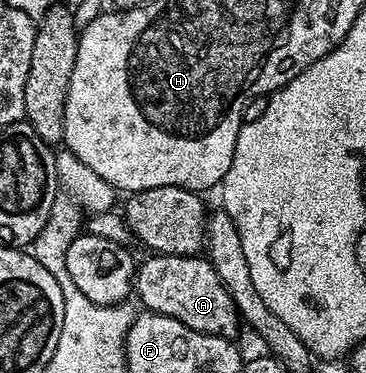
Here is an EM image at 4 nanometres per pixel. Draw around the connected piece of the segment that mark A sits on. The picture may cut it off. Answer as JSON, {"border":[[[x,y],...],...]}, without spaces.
{"border":[[[150,253],[145,263],[135,270],[135,294],[141,297],[146,311],[171,316],[187,328],[220,338],[236,339],[239,313],[235,300],[219,280],[219,272],[210,264],[208,257],[191,255],[167,255]]]}

